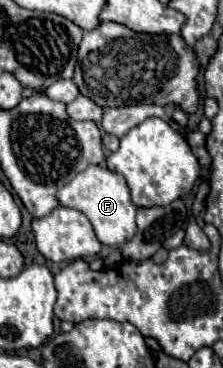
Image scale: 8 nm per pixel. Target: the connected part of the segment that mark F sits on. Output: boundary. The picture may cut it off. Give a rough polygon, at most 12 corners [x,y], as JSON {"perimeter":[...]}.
{"perimeter":[[87,166],[57,192],[91,220],[99,242],[123,246],[137,232],[127,182]]}

